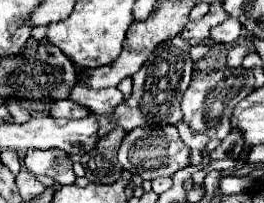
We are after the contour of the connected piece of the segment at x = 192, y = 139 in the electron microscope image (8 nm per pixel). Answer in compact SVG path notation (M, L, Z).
M180 121L178 125L178 131L180 131L180 137L182 141L192 149L192 165L200 165L202 163L202 149L206 147L208 143L208 135L206 133L196 133L192 129L188 129L188 125L184 121Z

